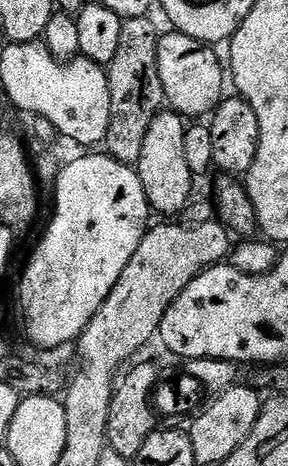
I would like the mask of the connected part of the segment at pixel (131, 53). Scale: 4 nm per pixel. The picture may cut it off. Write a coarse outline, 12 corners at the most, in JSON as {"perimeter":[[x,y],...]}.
{"perimeter":[[129,17],[110,83],[108,156],[135,166],[165,108],[161,34]]}

